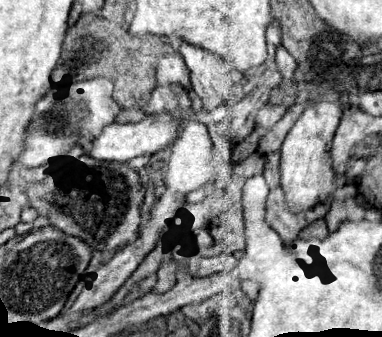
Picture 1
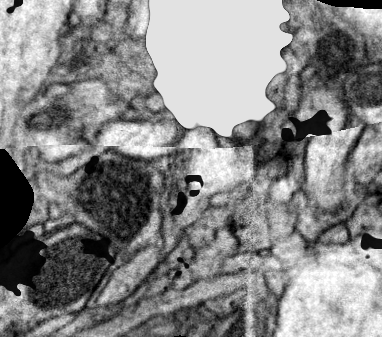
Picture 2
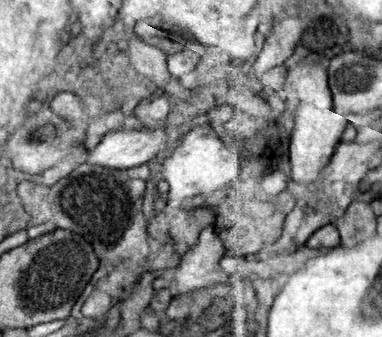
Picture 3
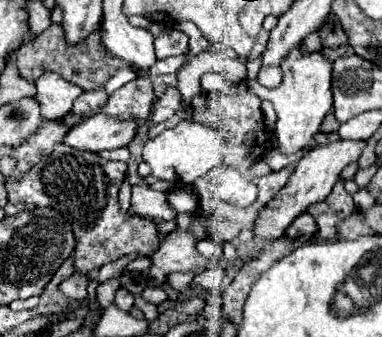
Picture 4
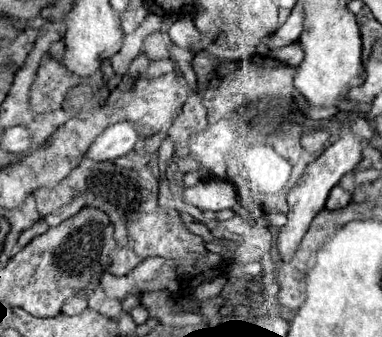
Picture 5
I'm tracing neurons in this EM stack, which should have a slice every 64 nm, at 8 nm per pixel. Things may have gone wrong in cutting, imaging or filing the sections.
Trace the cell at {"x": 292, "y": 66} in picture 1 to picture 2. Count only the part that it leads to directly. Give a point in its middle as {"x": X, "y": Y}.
{"x": 293, "y": 92}

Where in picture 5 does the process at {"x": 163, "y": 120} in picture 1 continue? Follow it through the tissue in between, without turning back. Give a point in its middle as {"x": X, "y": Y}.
{"x": 118, "y": 141}

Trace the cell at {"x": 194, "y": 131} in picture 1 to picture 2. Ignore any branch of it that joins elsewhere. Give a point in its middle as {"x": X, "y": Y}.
{"x": 217, "y": 164}

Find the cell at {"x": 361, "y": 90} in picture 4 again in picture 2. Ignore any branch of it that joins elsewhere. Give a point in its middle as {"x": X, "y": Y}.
{"x": 381, "y": 93}

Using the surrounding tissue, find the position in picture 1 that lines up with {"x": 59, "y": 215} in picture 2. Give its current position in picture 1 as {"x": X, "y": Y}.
{"x": 30, "y": 219}

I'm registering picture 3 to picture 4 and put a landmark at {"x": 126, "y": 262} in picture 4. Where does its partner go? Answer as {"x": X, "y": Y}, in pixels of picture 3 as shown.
{"x": 149, "y": 280}

